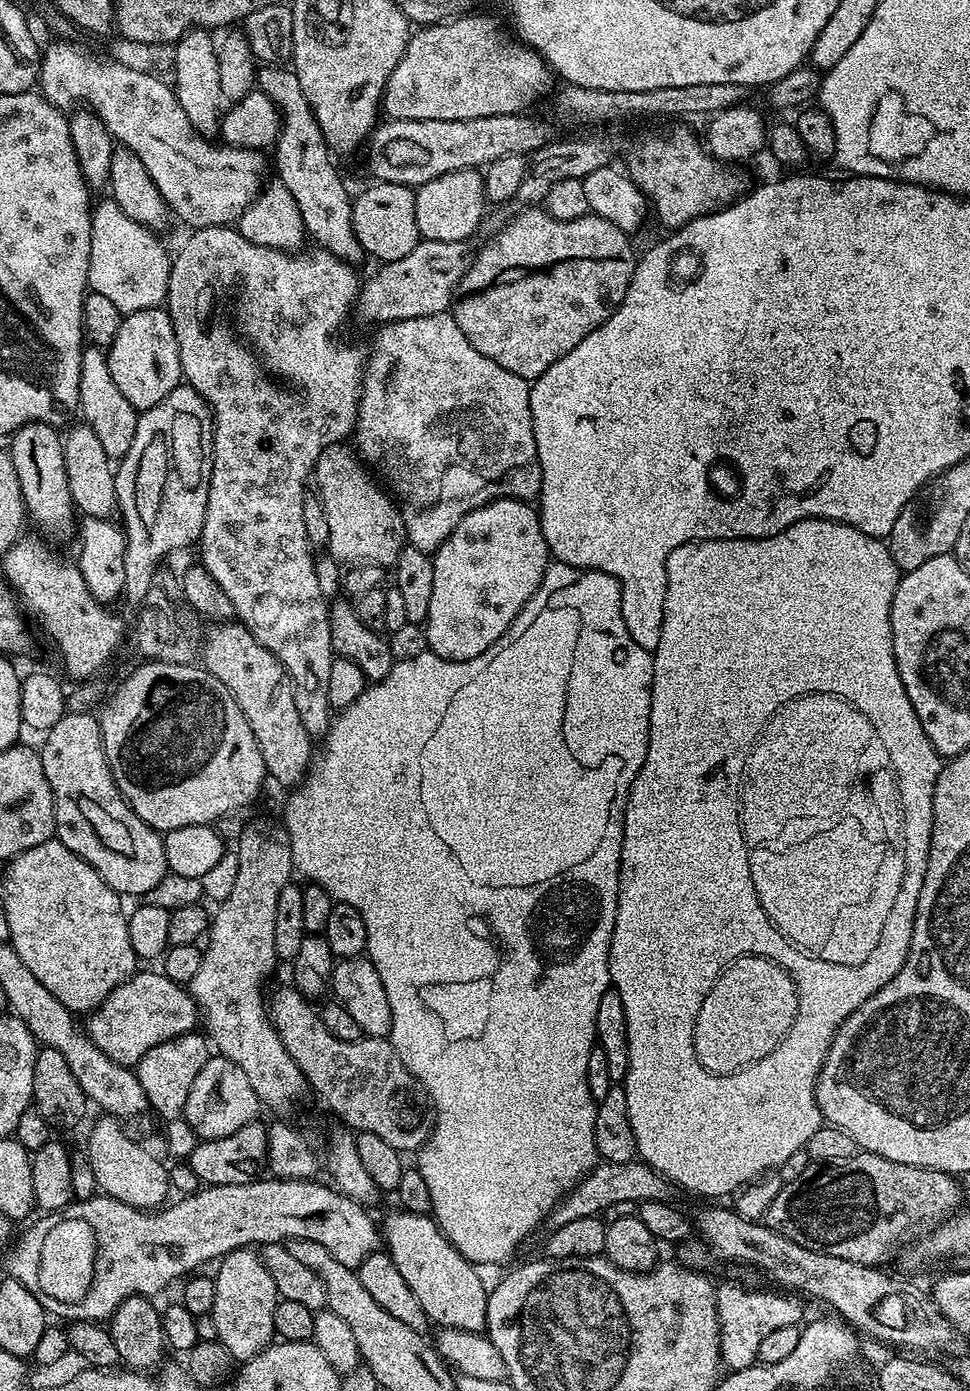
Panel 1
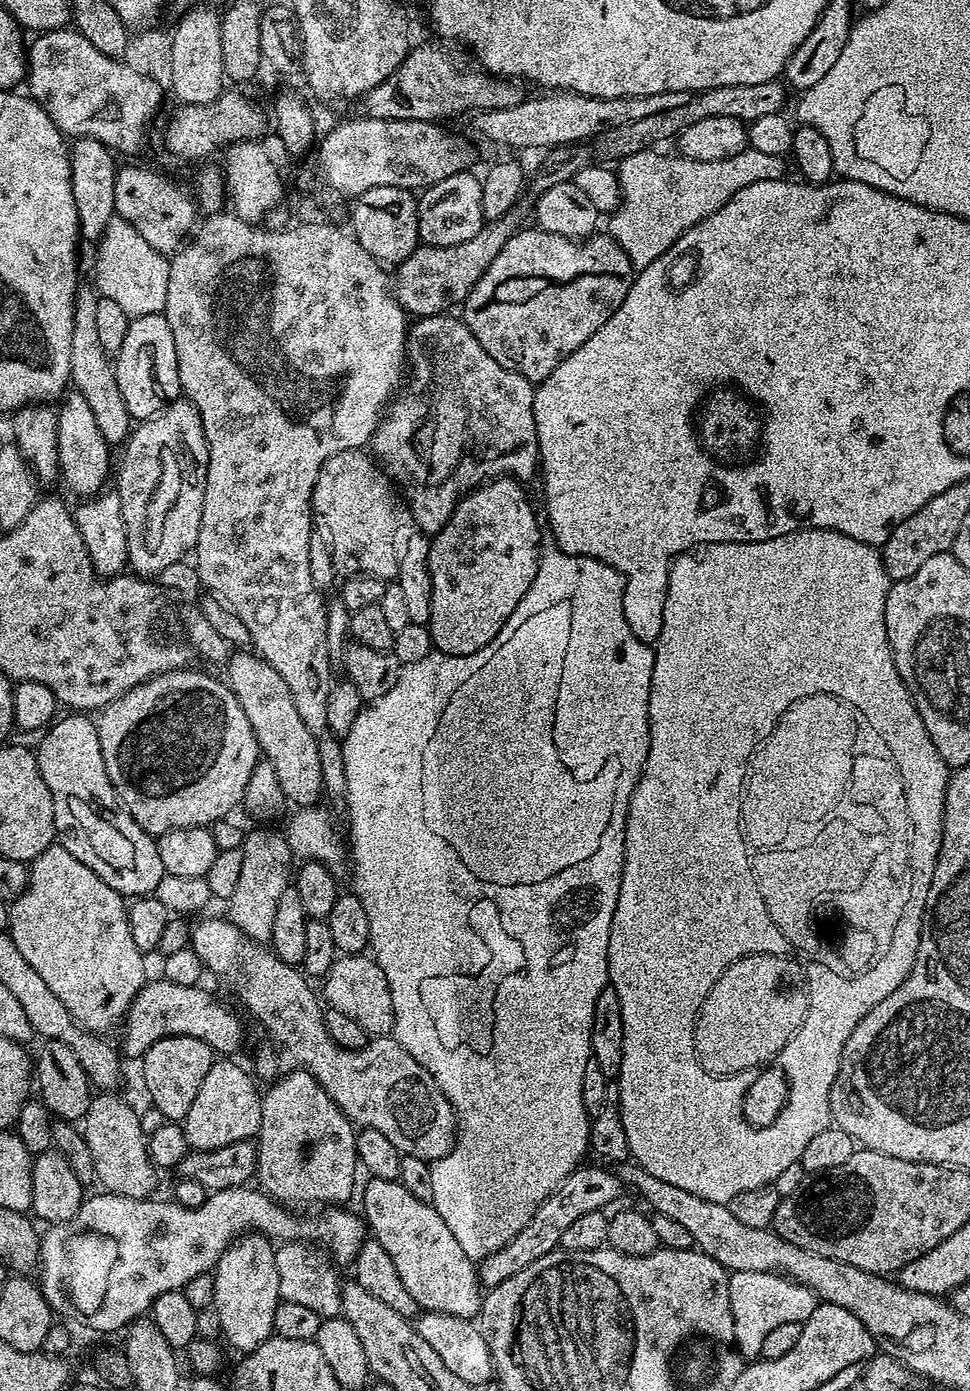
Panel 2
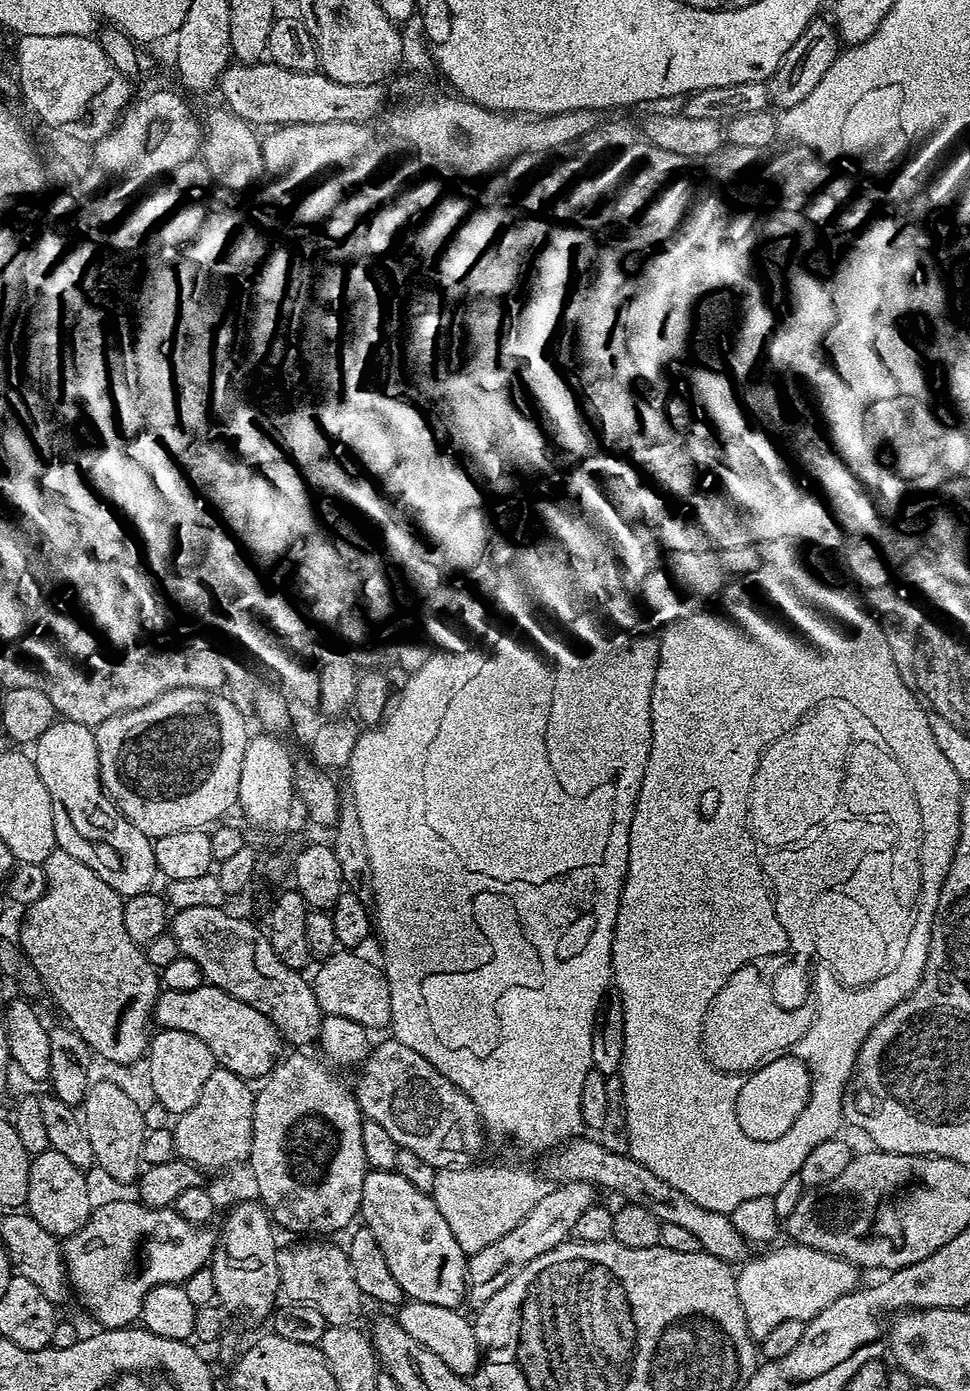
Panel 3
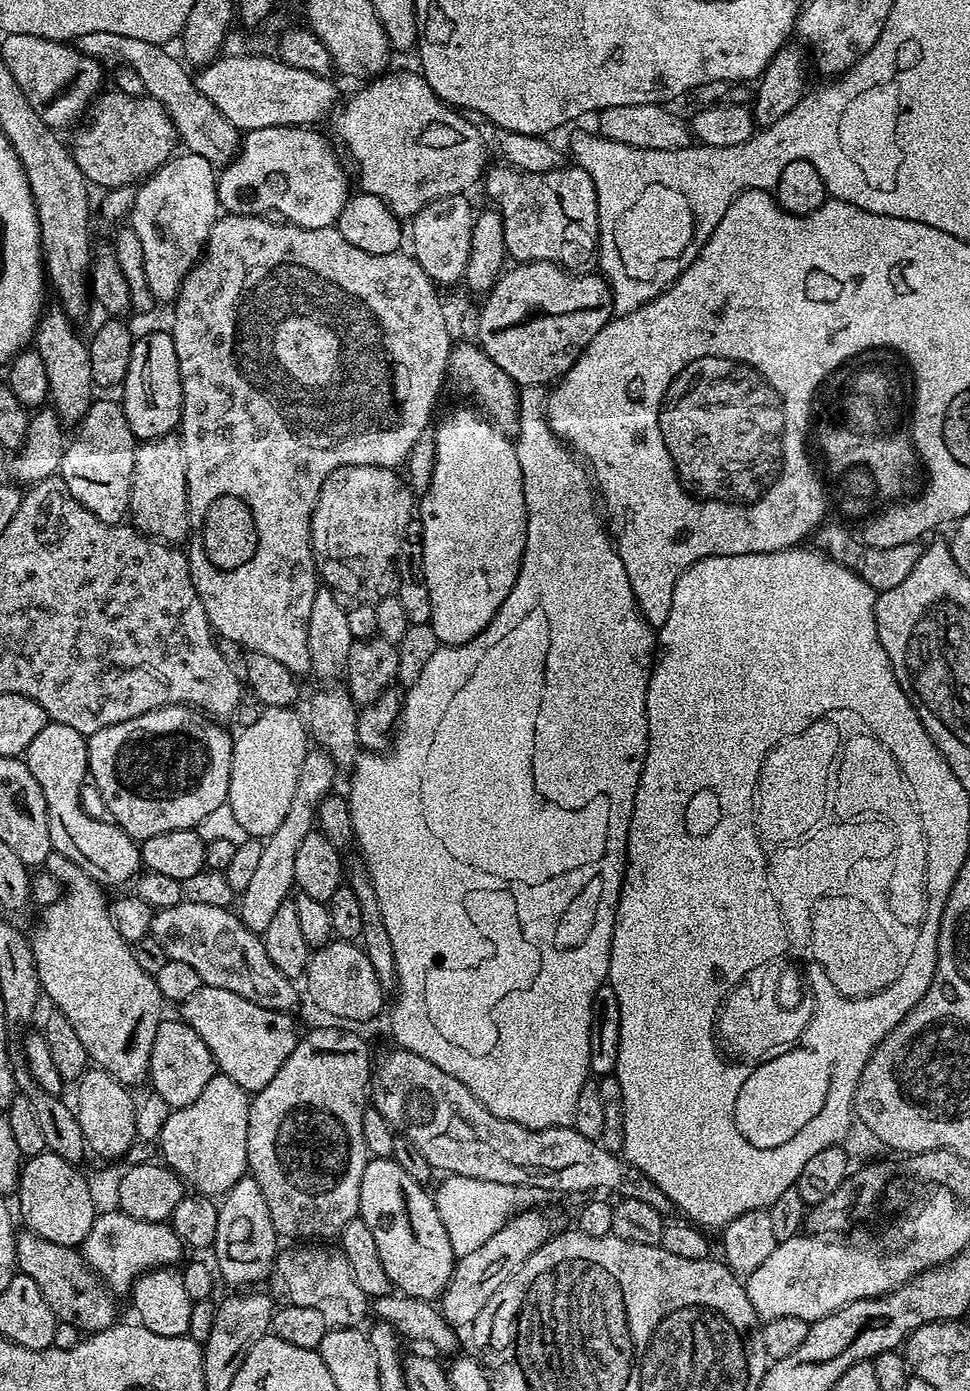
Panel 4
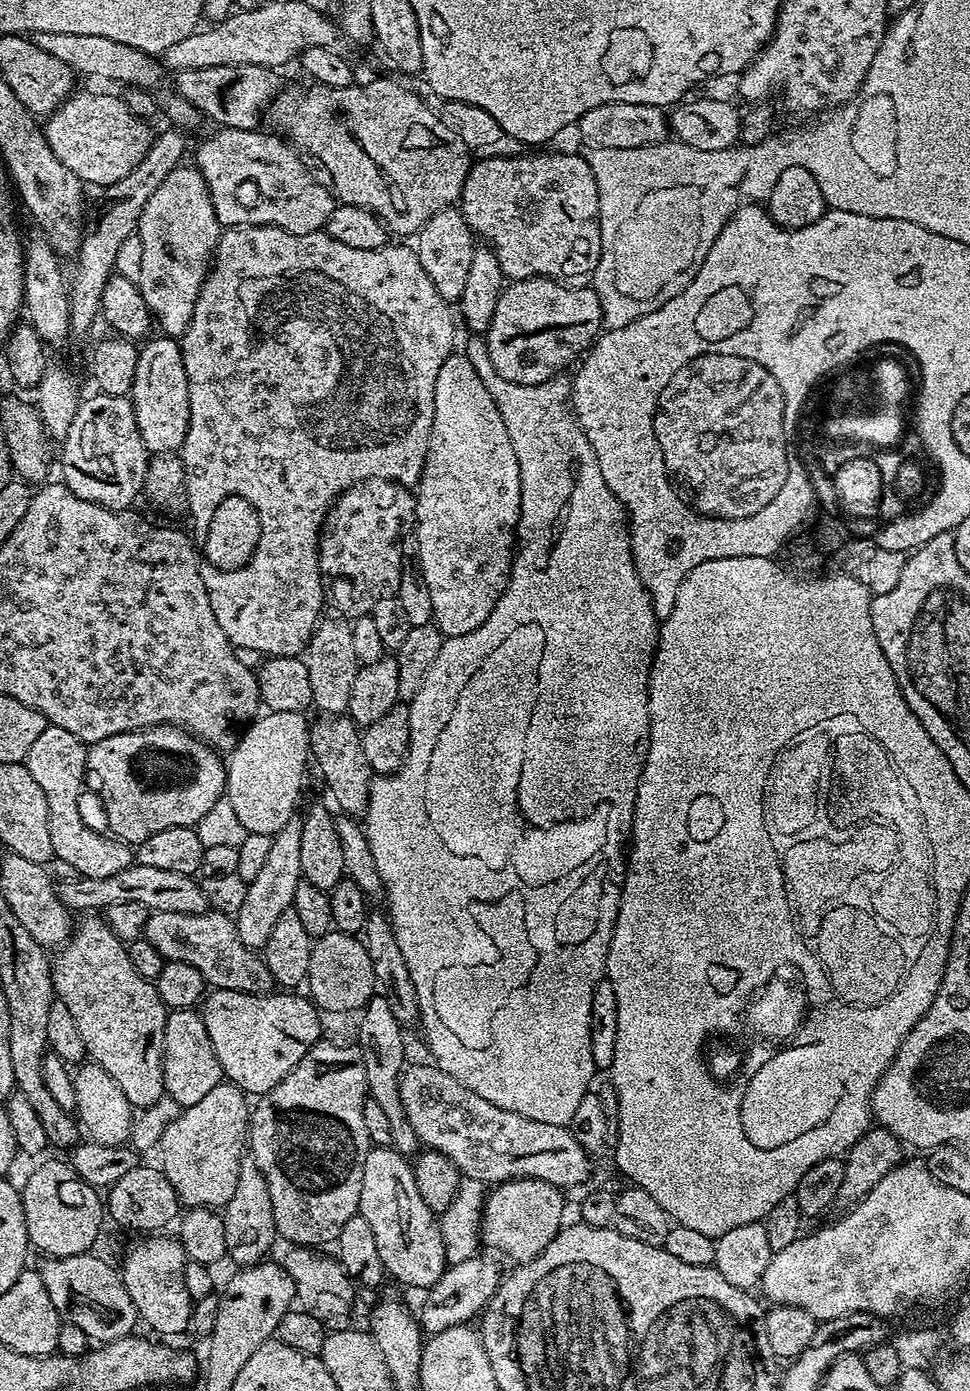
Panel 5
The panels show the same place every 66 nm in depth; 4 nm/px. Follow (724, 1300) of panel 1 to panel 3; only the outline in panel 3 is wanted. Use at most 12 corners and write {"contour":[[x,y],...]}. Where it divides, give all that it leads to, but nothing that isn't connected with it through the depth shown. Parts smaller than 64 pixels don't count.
{"contour":[[784,1242],[736,1272],[757,1342],[858,1288],[855,1264]]}

